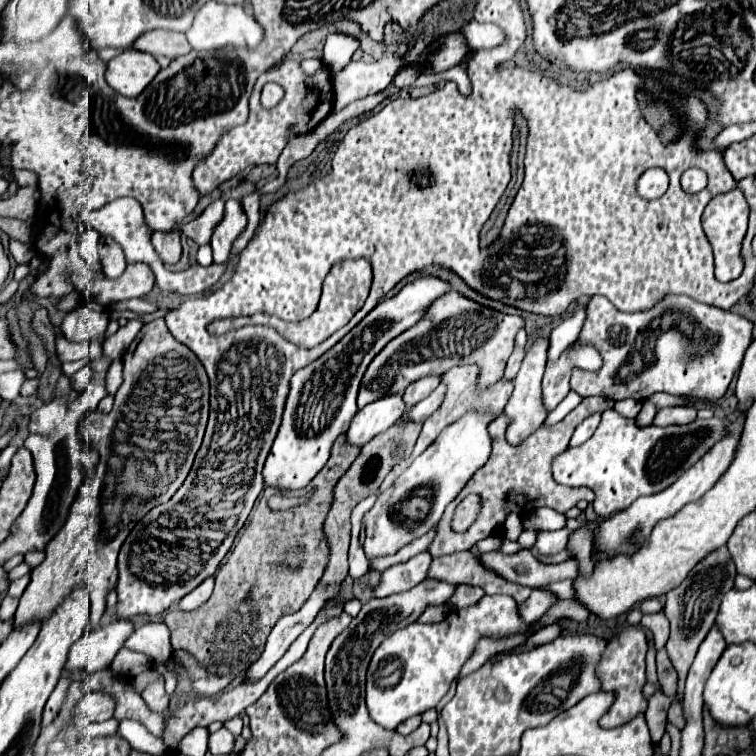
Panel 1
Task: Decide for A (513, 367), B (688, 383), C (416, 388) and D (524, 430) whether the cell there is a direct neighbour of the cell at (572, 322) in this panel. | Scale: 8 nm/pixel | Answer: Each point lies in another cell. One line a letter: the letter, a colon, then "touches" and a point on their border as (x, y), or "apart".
A: apart
B: touches (583, 323)
C: apart
D: touches (548, 346)

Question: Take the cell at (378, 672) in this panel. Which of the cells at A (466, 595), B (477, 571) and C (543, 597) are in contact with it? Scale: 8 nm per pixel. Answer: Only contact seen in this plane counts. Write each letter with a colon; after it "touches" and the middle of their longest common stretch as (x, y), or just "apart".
A: touches (468, 606)
B: touches (504, 594)
C: touches (522, 618)

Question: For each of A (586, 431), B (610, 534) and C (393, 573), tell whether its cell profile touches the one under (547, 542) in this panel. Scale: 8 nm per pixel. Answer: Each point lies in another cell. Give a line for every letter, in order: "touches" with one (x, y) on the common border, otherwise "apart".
A: apart
B: apart
C: apart

